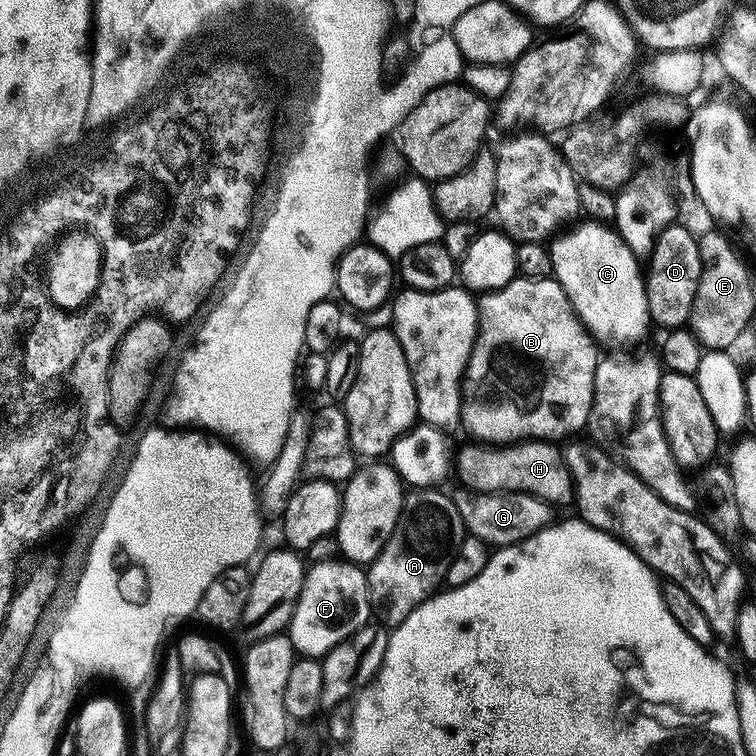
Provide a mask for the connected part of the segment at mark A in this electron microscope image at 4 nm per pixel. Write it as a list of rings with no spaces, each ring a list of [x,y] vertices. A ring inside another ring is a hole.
[[[430,487],[405,495],[404,511],[394,526],[394,534],[390,534],[378,558],[367,565],[368,595],[372,598],[375,615],[380,615],[385,625],[402,623],[445,583],[450,562],[454,562],[462,546],[466,535],[462,514],[458,514],[458,506],[451,495],[440,491],[444,490]]]

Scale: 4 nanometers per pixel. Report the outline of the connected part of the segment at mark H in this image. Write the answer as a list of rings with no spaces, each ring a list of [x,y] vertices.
[[[526,440],[518,444],[489,446],[483,442],[468,442],[454,456],[454,476],[463,487],[477,492],[525,492],[547,504],[571,505],[574,500],[572,475],[564,461],[564,453],[555,443],[546,440]]]

